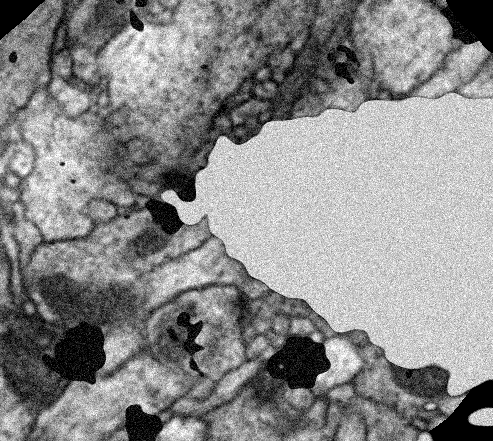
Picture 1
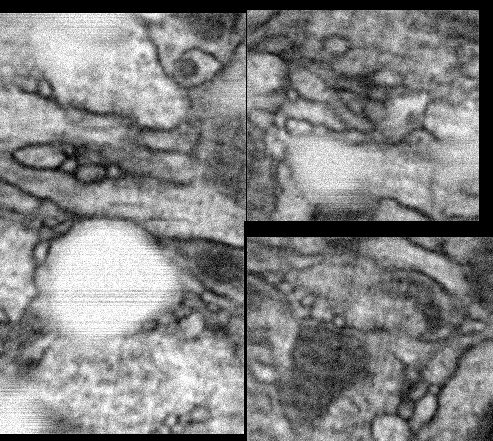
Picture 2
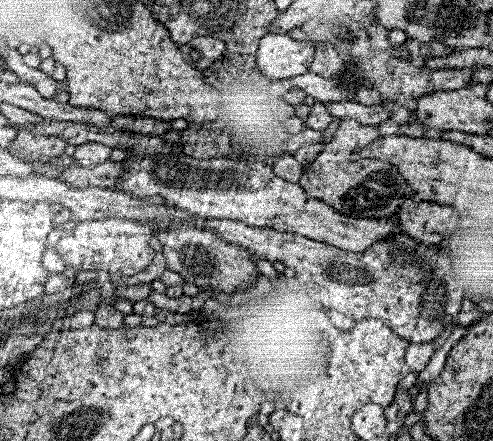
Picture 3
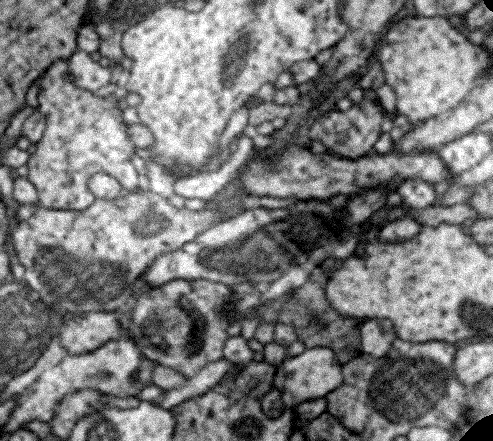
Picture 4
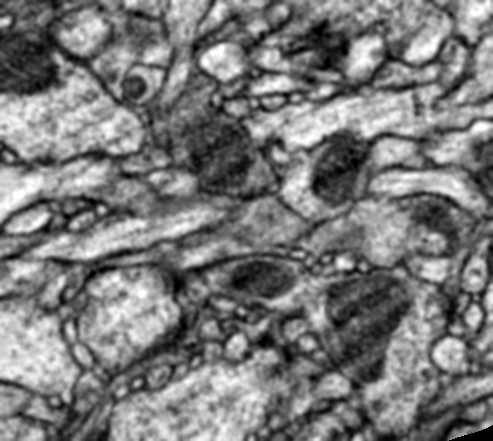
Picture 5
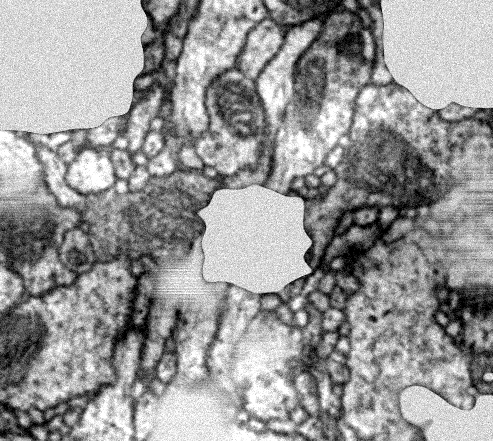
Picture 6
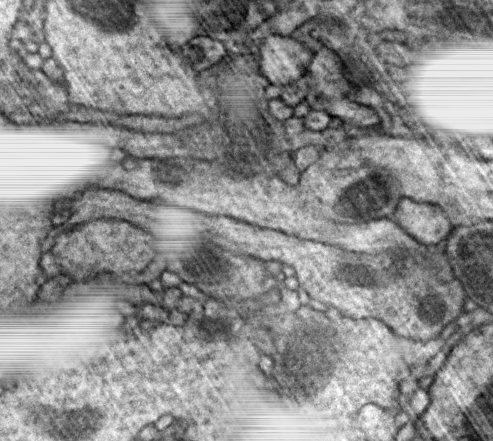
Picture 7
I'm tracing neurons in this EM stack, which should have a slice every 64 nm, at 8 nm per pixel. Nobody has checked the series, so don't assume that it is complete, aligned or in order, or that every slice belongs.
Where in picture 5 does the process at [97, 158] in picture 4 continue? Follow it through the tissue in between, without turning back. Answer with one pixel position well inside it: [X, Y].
[378, 328]

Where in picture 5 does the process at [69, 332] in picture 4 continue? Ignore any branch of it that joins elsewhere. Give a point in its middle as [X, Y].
[384, 154]

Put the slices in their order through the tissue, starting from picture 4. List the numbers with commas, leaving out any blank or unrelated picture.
4, 1, 3, 7, 6, 2, 5

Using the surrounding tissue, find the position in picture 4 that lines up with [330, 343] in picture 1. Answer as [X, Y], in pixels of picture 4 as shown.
[309, 355]

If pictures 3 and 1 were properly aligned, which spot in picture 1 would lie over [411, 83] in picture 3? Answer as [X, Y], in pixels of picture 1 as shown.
[220, 433]

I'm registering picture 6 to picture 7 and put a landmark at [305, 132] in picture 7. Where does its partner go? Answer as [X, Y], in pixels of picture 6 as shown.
[163, 155]

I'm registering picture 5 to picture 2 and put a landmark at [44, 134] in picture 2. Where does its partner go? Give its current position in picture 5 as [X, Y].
[24, 199]

